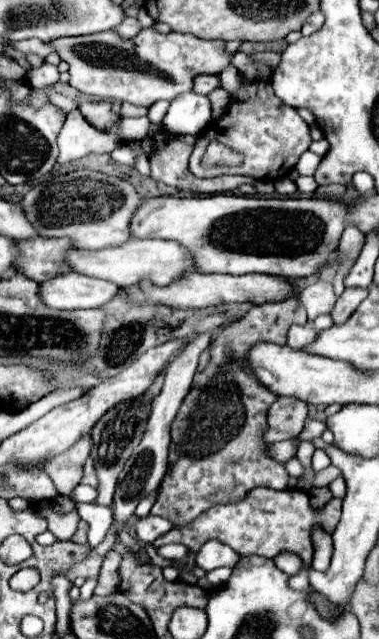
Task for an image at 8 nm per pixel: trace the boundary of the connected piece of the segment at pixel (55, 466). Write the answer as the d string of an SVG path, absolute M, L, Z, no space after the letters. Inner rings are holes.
M90 436L82 438L82 442L78 442L78 446L72 446L66 454L54 458L54 462L46 462L44 470L54 480L54 486L60 496L68 496L80 484L82 468L88 454L90 454Z

